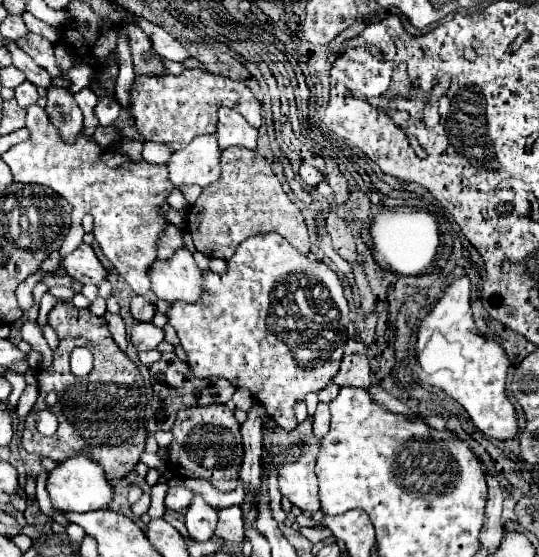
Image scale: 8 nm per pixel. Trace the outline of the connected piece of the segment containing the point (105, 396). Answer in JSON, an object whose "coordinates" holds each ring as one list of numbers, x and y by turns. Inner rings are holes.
{"coordinates":[[58,300,58,304,56,304,56,306,54,306,54,308,50,310,50,314,48,314,48,324,50,324,50,326,52,326,52,328,56,330,56,334,58,334,58,340,60,340,60,344,58,344,58,350,54,352,54,362,52,362,52,368,50,368,50,370,42,370,42,368,38,370,38,388,40,388,40,396,38,396,38,400,36,400,36,404,34,404,34,410,32,410,32,412,30,412,28,416,26,416,26,430,24,430,24,436,22,436,22,444,24,444,24,450,26,450,26,452,32,452,32,454,38,454,38,456,46,456,46,458,52,458,54,462,58,462,58,460,66,460,68,456,74,456,74,454,84,454,84,456,88,456,88,458,92,458,94,462,98,462,98,464,100,464,100,466,104,468,104,472,106,472,106,478,108,478,110,482,114,482,114,480,120,480,120,478,124,478,124,476,128,476,128,474,132,472,132,468,134,468,134,466,136,466,136,464,140,462,140,456,144,454,144,444,146,444,146,438,148,438,148,432,144,430,144,416,146,416,146,386,144,386,144,378,142,378,142,374,140,374,140,370,138,370,138,366,136,366,136,364,134,364,134,362,132,362,132,360,130,360,130,358,128,358,128,356,126,356,126,354,124,354,124,352,122,352,122,350,118,348,118,344,116,344,116,342,112,340,112,336,110,336,110,330,108,330,108,322,106,322,106,318,98,318,98,316,94,316,94,314,92,314,92,312,90,312,88,308,84,308,84,310,80,310,80,308,76,308,76,306,72,304,72,302,64,302,64,300],[76,346,86,346,86,348,88,348,88,350,90,350,90,352,94,354,94,368,92,368,92,372,90,372,90,376,88,376,86,380,80,380,80,378,74,378,74,376,72,376,72,372,70,372,70,364,68,364,68,360,70,360,70,352,72,352,72,350,74,350],[50,390,54,390,54,392,58,394,58,402,56,402,54,406,50,406,50,408,48,408,48,406,46,406,46,402,44,402,44,396,46,396,46,394,48,394],[46,408,48,408,48,410,50,410,52,414,56,414,56,418,58,418,58,430,56,430,56,434,52,434,52,436,44,436,44,434,40,434,40,432,36,430,36,414,38,414,40,410,46,410]]}

